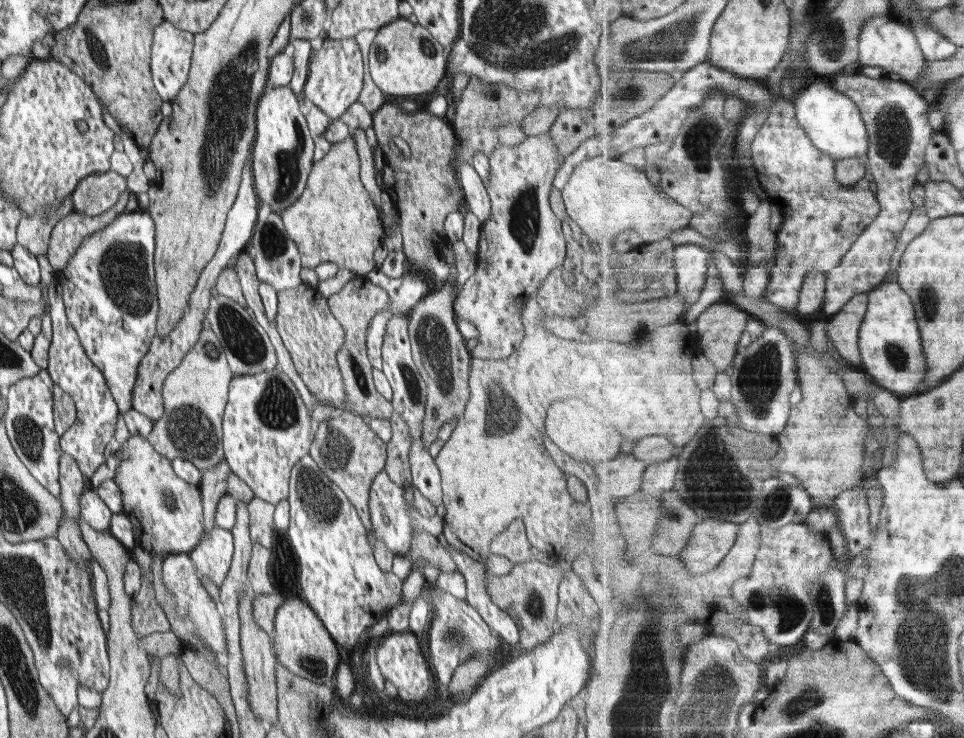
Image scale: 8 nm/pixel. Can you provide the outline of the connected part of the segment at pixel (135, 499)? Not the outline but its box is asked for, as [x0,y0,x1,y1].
[115,434,206,556]

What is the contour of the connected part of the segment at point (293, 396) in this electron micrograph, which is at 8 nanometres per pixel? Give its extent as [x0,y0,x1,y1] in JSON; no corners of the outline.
[221,368,316,505]

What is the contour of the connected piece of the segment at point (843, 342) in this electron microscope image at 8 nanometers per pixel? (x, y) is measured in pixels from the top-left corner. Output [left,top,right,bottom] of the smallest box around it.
[828,295,871,366]

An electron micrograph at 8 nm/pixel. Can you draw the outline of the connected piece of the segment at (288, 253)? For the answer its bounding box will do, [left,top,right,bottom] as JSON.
[249,209,302,292]

